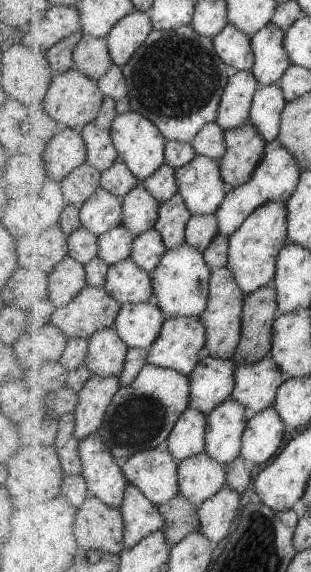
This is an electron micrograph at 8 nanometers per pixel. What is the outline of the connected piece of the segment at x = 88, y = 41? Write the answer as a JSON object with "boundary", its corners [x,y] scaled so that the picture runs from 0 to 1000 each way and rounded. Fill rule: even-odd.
{"boundary":[[[273,61],[238,91],[244,122],[312,142],[344,131],[367,114],[344,68]]]}

